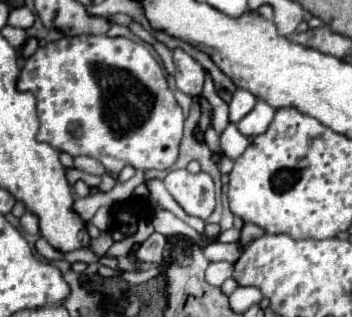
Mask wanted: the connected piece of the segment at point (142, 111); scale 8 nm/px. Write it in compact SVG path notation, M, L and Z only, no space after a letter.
M74 36L74 38L60 38L56 42L50 42L42 48L38 48L24 64L20 78L18 78L18 90L22 92L32 92L36 96L36 110L38 110L38 118L40 118L40 132L38 132L38 140L46 142L62 152L68 152L70 156L90 156L96 158L104 164L106 170L118 174L124 166L134 166L138 170L148 170L148 168L158 168L158 170L166 170L172 168L172 164L178 158L178 146L180 146L180 138L182 138L182 130L184 130L184 114L174 98L174 92L168 88L166 76L164 76L164 68L154 60L154 56L150 54L150 50L146 50L144 44L138 44L134 40L128 38L110 38L110 36Z

